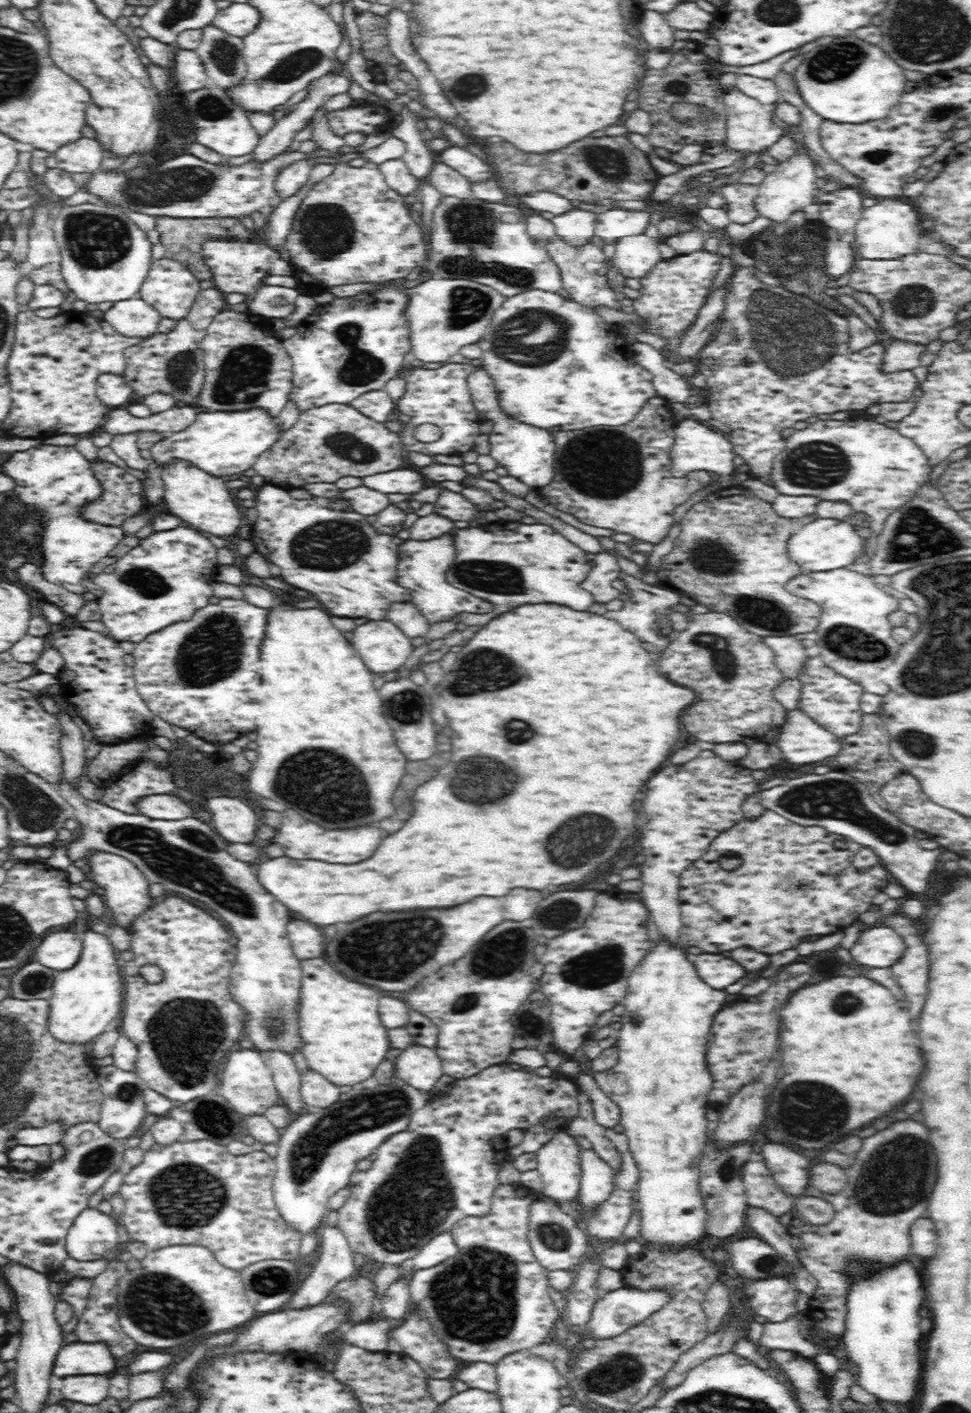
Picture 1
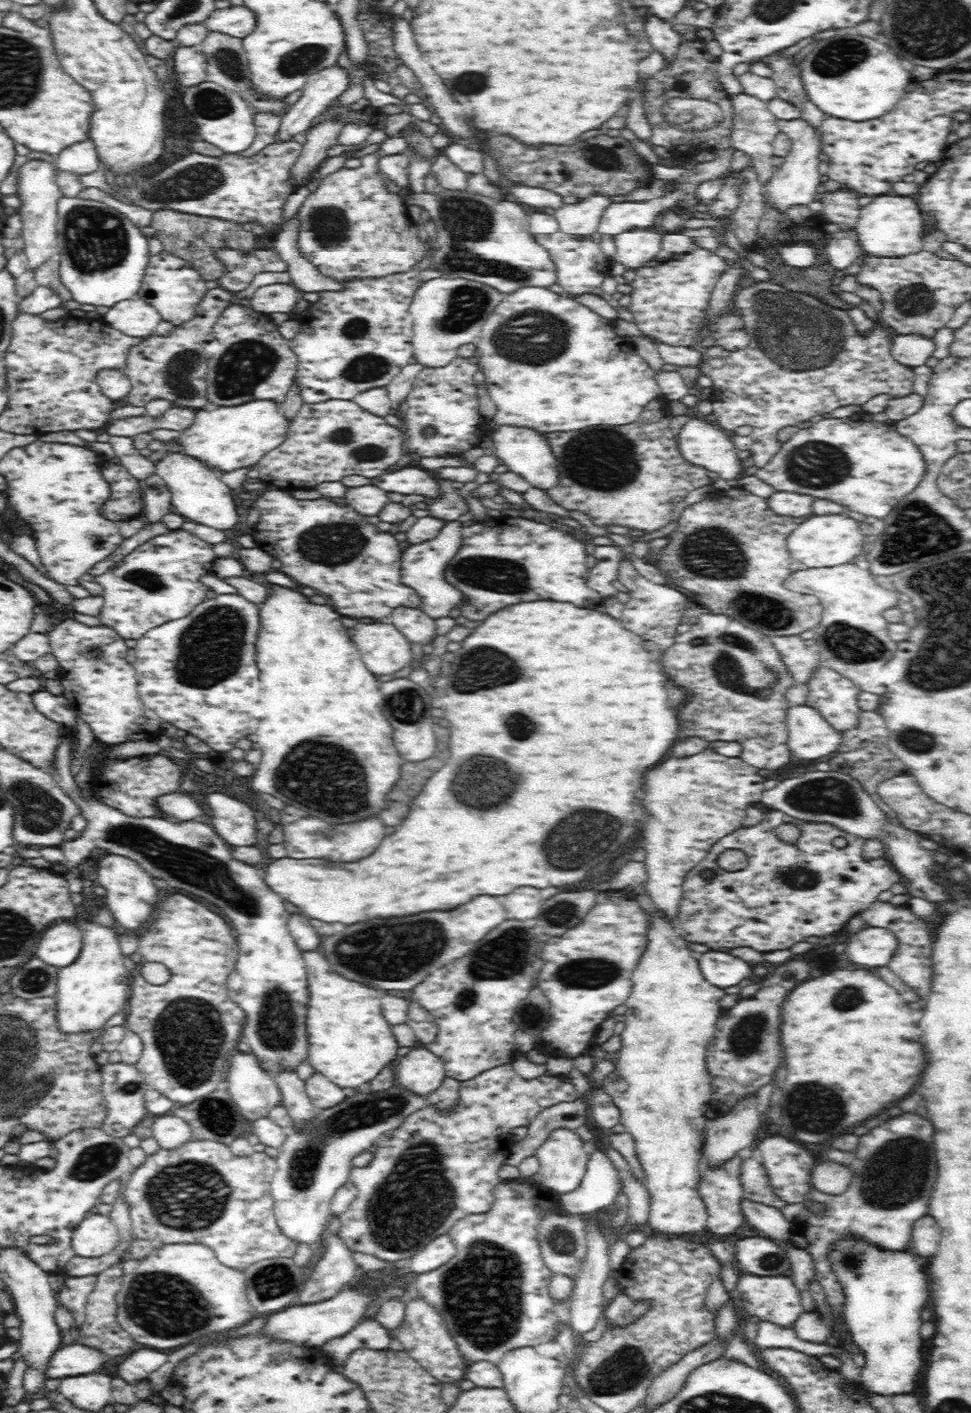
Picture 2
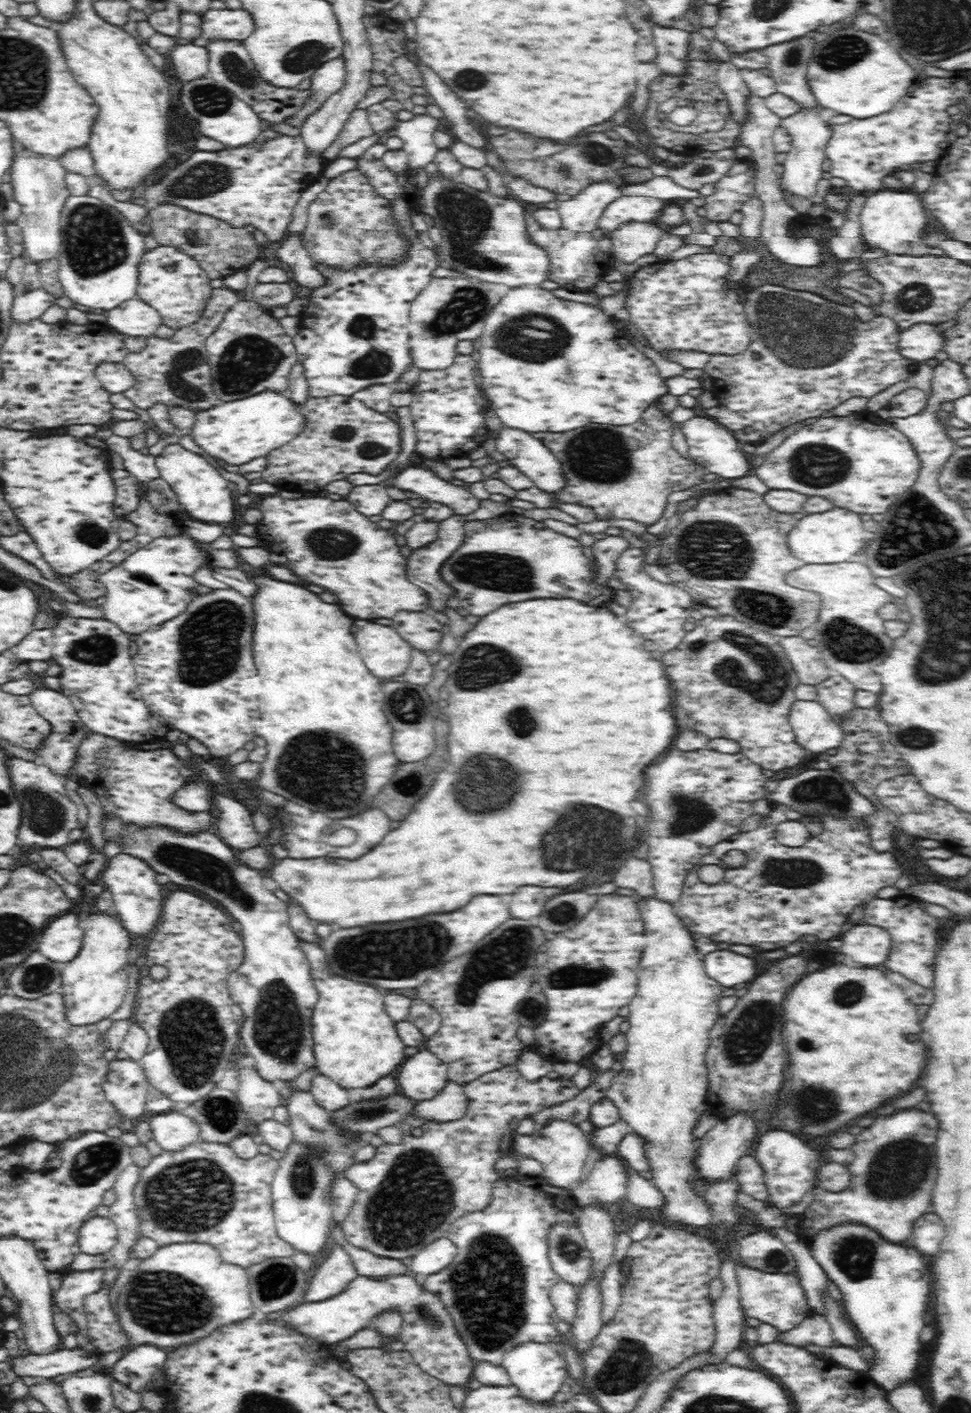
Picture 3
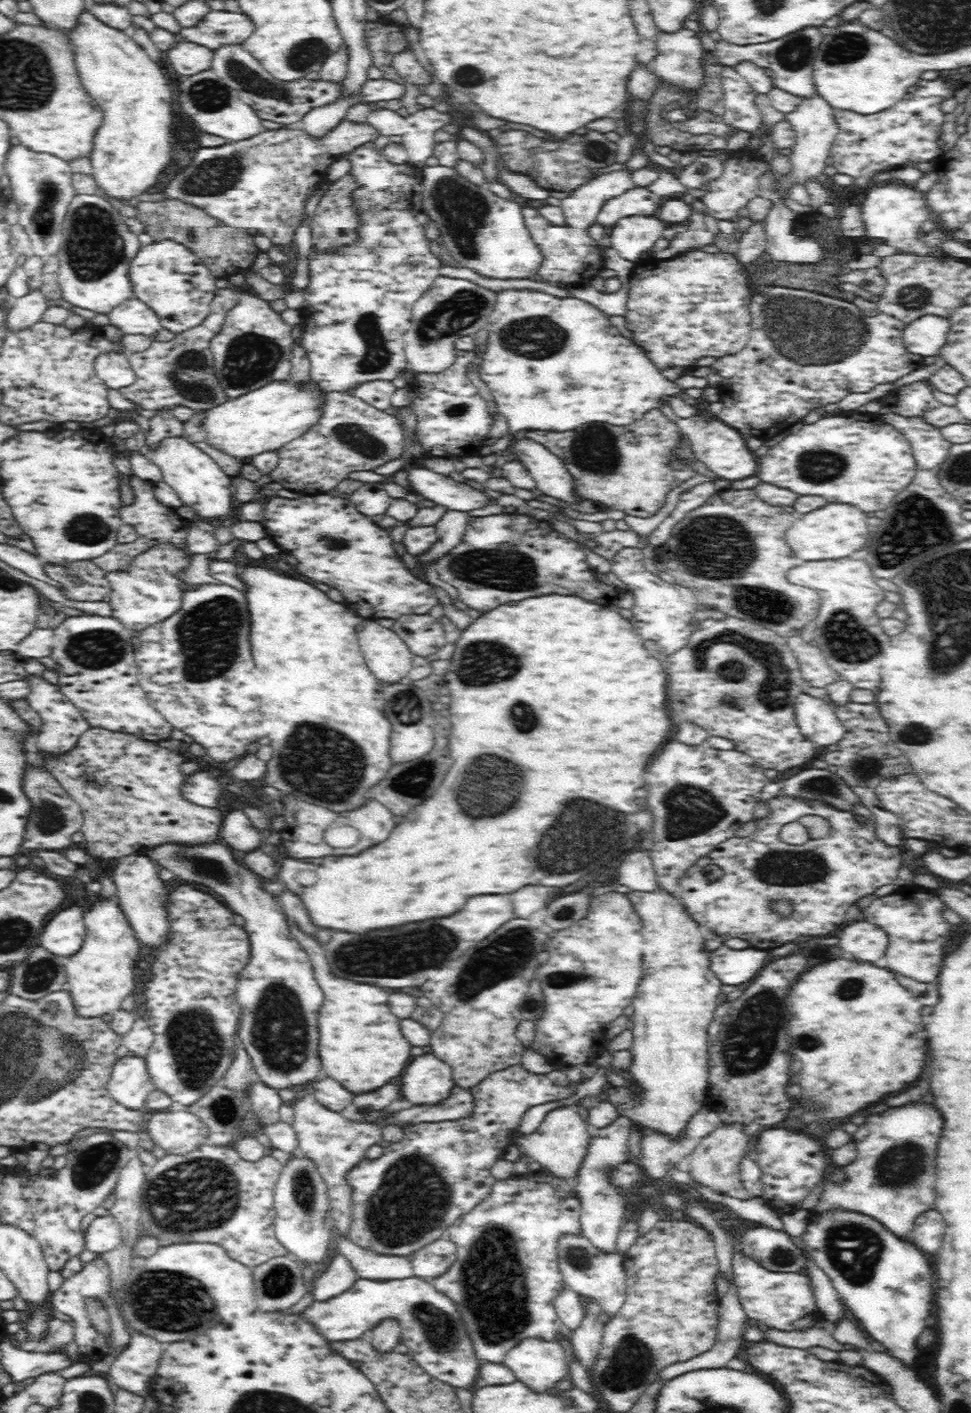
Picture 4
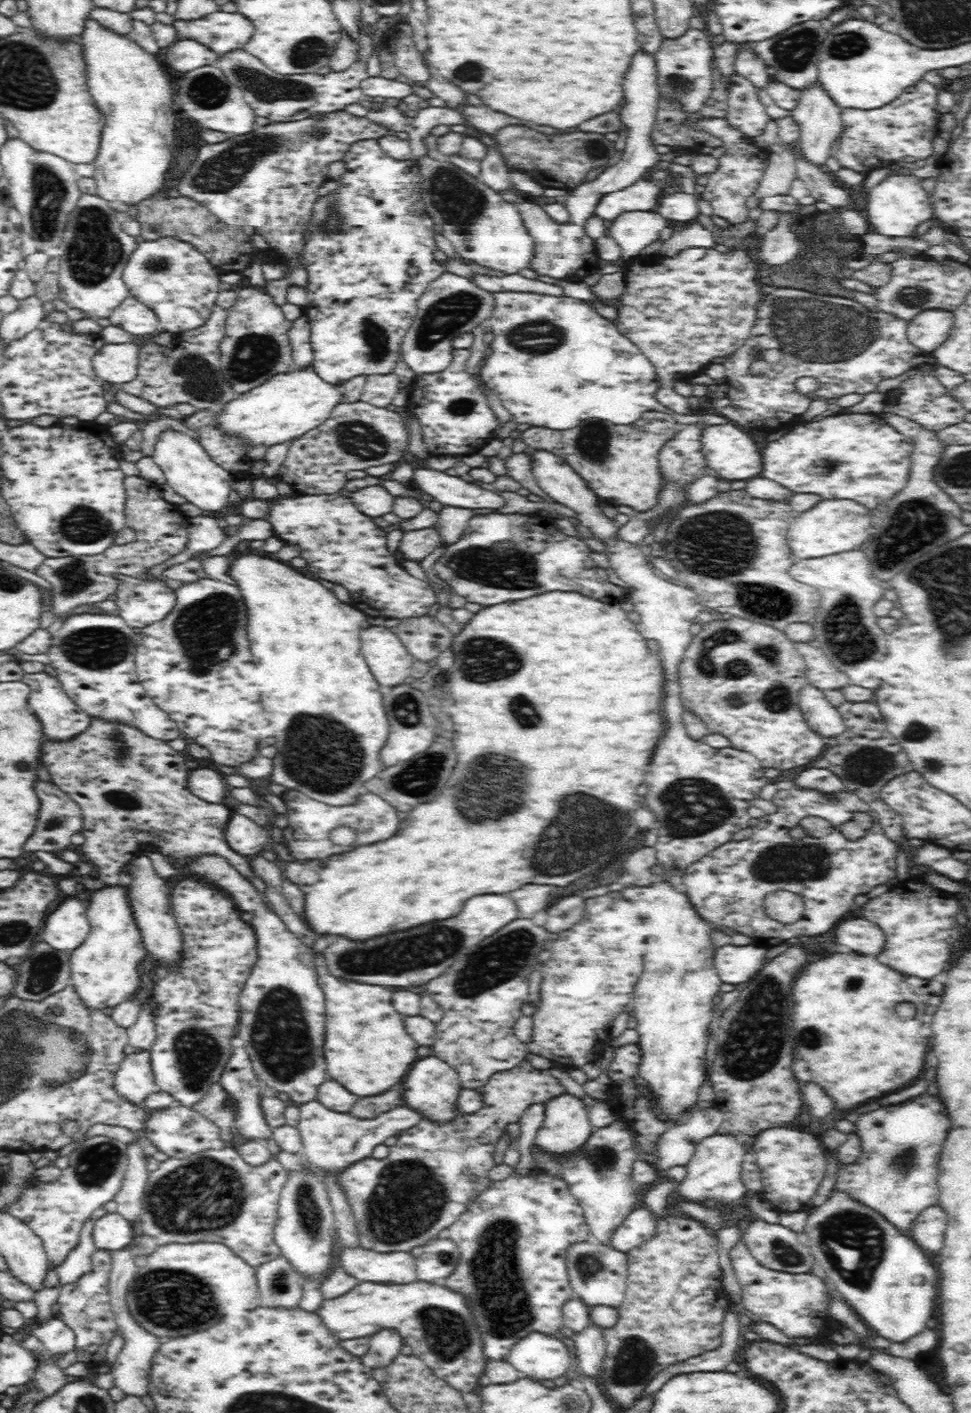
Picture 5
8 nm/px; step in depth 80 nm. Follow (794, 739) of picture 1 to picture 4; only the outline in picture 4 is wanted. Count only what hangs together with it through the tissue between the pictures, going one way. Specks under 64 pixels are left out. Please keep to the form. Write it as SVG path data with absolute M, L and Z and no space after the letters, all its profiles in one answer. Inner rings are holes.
M802 692L796 697L794 708L797 728L803 736L812 738L820 750L843 739L844 725L832 705Z

